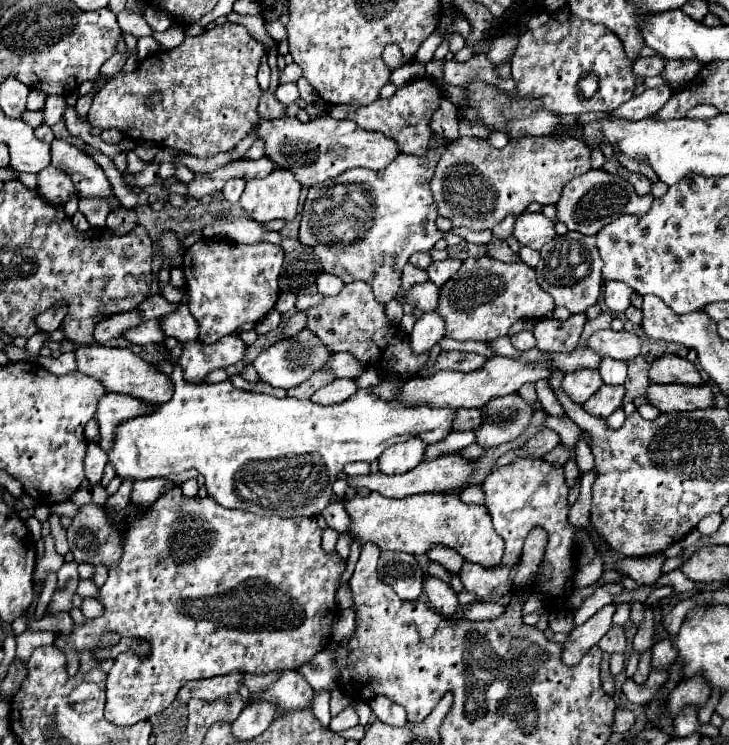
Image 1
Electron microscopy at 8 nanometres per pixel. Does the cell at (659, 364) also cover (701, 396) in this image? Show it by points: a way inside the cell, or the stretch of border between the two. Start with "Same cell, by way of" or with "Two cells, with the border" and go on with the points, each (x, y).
Two cells, with the border (651, 382), (659, 384), (682, 384), (689, 386), (700, 386), (701, 384), (705, 383)

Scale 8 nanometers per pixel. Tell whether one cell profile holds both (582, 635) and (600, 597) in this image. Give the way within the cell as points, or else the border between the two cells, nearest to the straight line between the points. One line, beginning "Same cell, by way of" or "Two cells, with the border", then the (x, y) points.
Two cells, with the border (575, 626), (585, 623), (602, 607), (613, 604)

